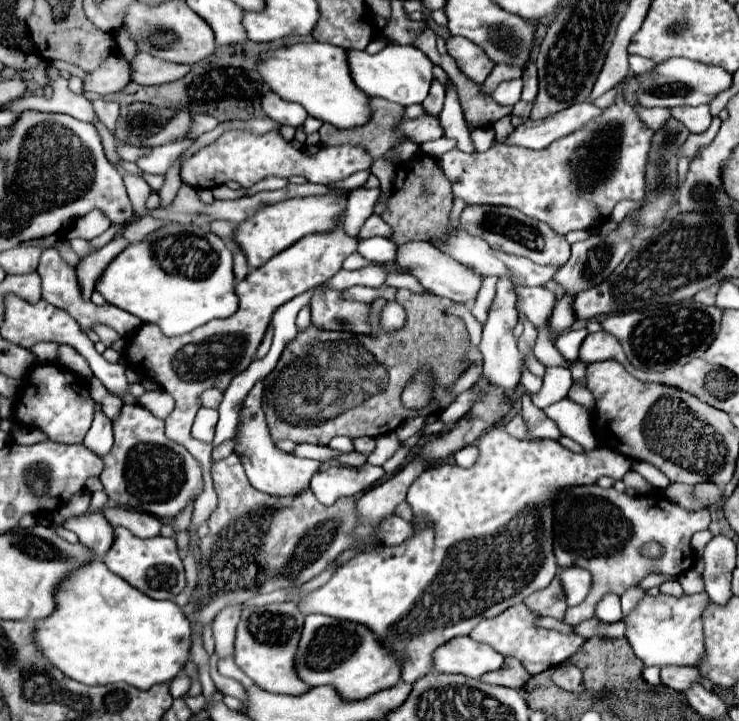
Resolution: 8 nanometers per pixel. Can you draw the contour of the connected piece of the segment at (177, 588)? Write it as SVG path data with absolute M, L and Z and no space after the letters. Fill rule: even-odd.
M117 527L115 543L109 553L103 557L103 563L119 577L123 577L129 585L149 595L151 599L175 599L185 589L185 571L183 561L177 553L177 543L171 537L153 537L139 539L131 531Z

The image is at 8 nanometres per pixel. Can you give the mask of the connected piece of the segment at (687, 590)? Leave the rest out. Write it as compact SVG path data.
M693 569L679 575L677 580L681 584L685 594L691 595L704 592L703 577Z

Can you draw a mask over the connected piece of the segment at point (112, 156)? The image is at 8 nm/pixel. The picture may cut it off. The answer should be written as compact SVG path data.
M97 120L95 123L96 129L101 138L102 145L104 147L105 155L107 159L115 166L119 166L120 157L116 152L116 141L113 135L108 131L108 129L101 123L100 120Z

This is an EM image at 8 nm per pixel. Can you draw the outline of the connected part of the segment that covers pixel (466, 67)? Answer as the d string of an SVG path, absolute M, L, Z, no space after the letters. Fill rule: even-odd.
M449 37L447 39L447 51L455 59L457 67L473 81L473 83L483 83L487 75L493 69L493 63L471 43L469 39L463 37Z

